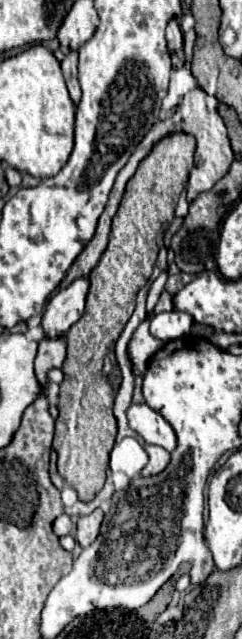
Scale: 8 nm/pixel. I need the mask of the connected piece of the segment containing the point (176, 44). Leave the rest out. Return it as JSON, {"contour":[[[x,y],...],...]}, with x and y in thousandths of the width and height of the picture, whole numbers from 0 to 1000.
{"contour":[[[715,28],[690,41],[690,78],[698,85],[723,85],[756,75],[756,53],[740,47],[740,31]]]}

